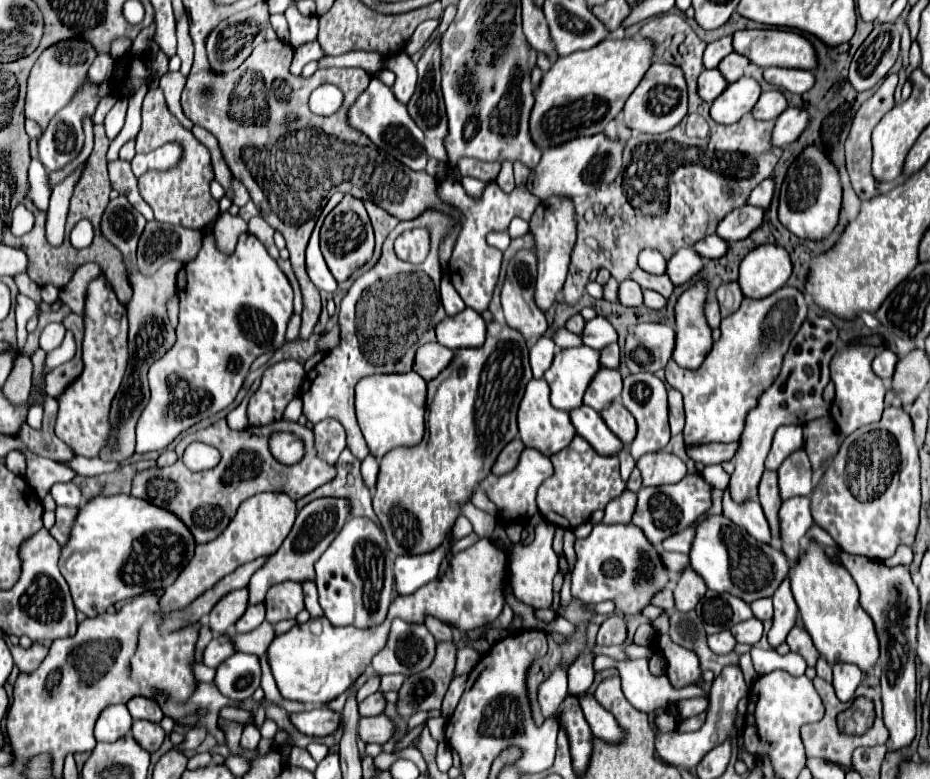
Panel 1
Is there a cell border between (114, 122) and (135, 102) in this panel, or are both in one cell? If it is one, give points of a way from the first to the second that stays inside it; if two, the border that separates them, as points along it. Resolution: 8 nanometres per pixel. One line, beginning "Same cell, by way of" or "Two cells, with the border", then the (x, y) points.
Two cells, with the border (111, 142), (118, 136), (118, 133), (120, 133), (120, 131), (124, 128), (125, 118), (127, 115), (129, 105), (129, 99)

